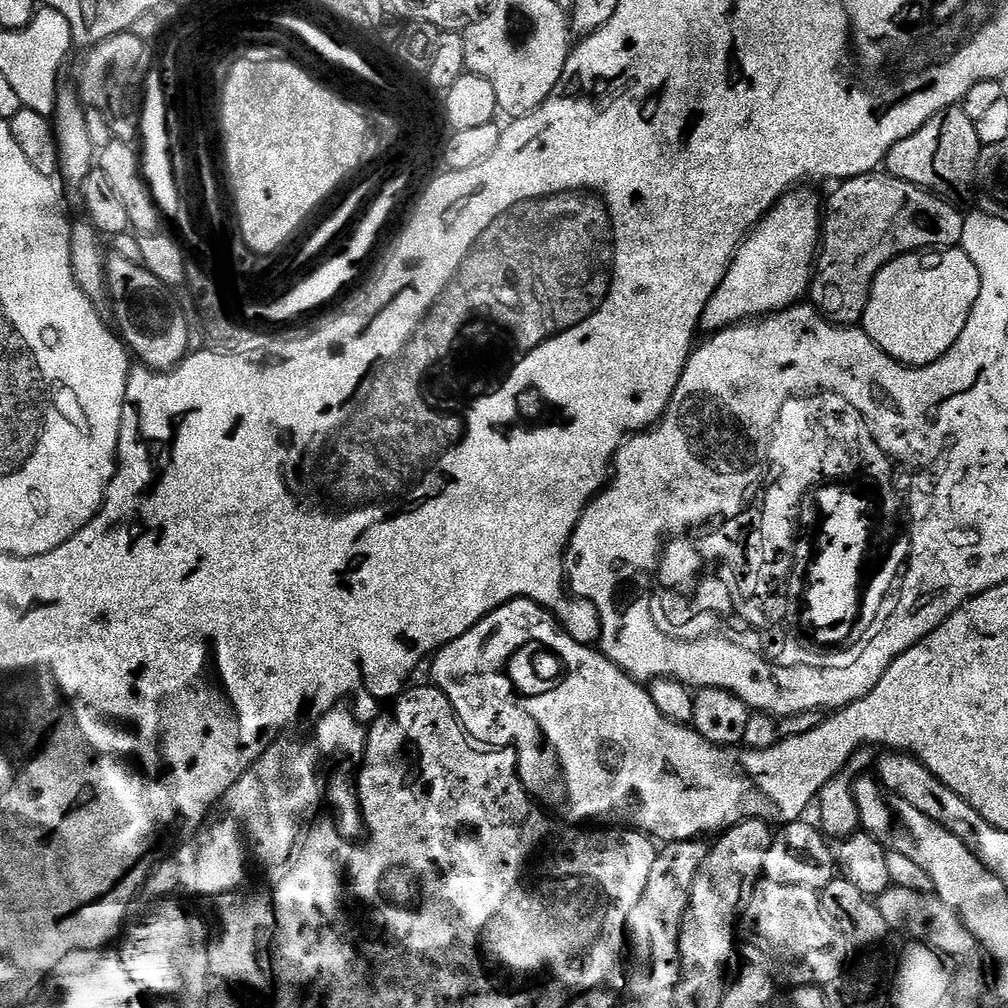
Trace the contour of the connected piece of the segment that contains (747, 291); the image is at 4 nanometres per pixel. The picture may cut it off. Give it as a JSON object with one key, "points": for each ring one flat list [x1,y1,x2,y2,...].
{"points":[[804,190,787,192,740,245,726,278,710,298,704,319,707,327,731,328,757,314,790,308,807,297,822,244,822,208,814,193,800,191]]}

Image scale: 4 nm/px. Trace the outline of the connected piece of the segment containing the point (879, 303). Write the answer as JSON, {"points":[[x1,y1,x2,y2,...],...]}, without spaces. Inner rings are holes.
{"points":[[944,246,939,250,921,250,907,252,898,256,892,263,880,269,872,291,868,297,868,306,864,309,863,319,868,319,866,331,894,360,909,366,923,366,941,360,958,342,966,330,968,320,976,309,980,297,982,277,980,265,971,251,963,252,960,246]]}

